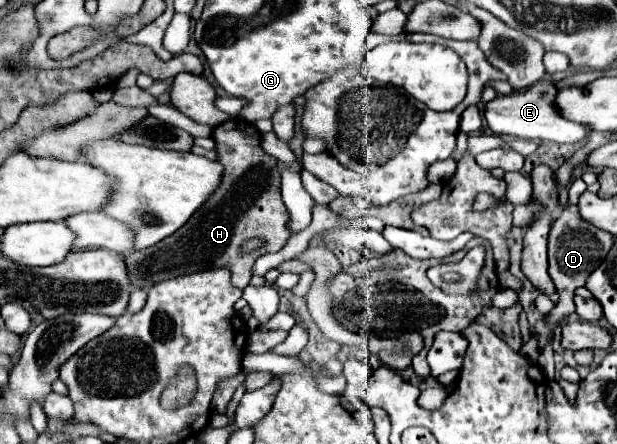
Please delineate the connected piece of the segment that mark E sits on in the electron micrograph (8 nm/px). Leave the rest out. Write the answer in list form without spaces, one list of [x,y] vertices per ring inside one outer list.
[[[549,82],[535,84],[527,90],[513,92],[513,94],[499,94],[491,102],[485,104],[485,118],[493,134],[497,136],[513,136],[513,138],[527,138],[527,140],[551,140],[551,142],[567,142],[575,144],[579,142],[589,128],[583,124],[573,124],[561,116],[557,116],[557,110],[553,108],[553,96],[555,96],[555,86]]]

